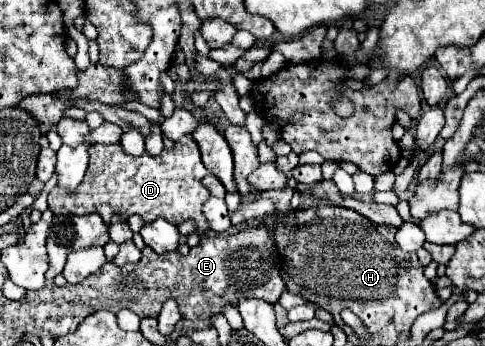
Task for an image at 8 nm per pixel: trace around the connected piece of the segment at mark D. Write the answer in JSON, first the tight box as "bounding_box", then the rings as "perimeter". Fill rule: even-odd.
{"bounding_box":[49,138,209,234],"perimeter":[[[181,138],[175,142],[171,150],[163,148],[163,152],[153,158],[149,152],[141,156],[129,156],[123,152],[121,144],[97,144],[89,148],[89,168],[87,174],[77,186],[77,190],[61,190],[55,186],[49,192],[49,208],[53,214],[101,214],[105,224],[111,222],[113,212],[121,212],[123,216],[139,214],[147,224],[157,218],[165,218],[167,222],[179,226],[185,220],[195,220],[199,234],[209,232],[207,220],[201,212],[203,202],[209,198],[209,190],[201,184],[207,176],[207,168],[201,162],[201,152],[197,142],[189,138]]]}

